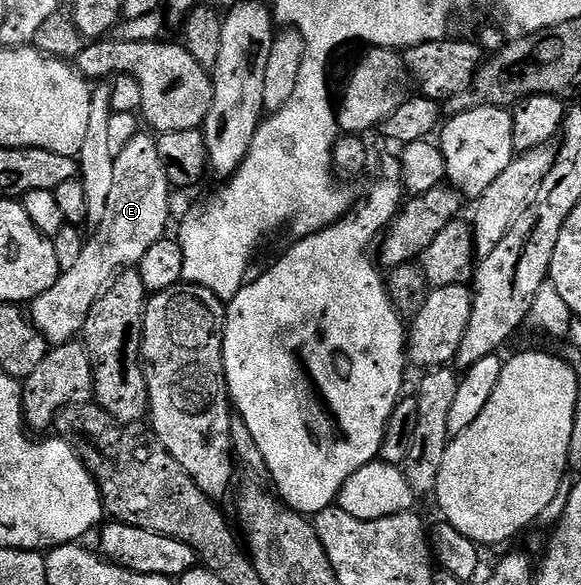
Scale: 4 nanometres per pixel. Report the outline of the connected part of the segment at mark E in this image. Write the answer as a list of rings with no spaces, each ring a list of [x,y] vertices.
[[[139,133],[128,141],[123,151],[114,156],[116,178],[112,181],[112,193],[108,197],[108,209],[104,213],[104,221],[97,224],[98,231],[87,238],[84,253],[80,253],[80,261],[76,261],[73,269],[61,272],[52,285],[40,297],[31,299],[28,304],[28,314],[34,323],[34,328],[46,338],[47,344],[57,345],[77,340],[83,334],[92,307],[101,298],[103,292],[113,283],[115,276],[125,268],[137,268],[138,263],[167,234],[166,226],[170,223],[170,191],[172,184],[164,169],[164,161],[160,161],[158,140],[153,134]]]

